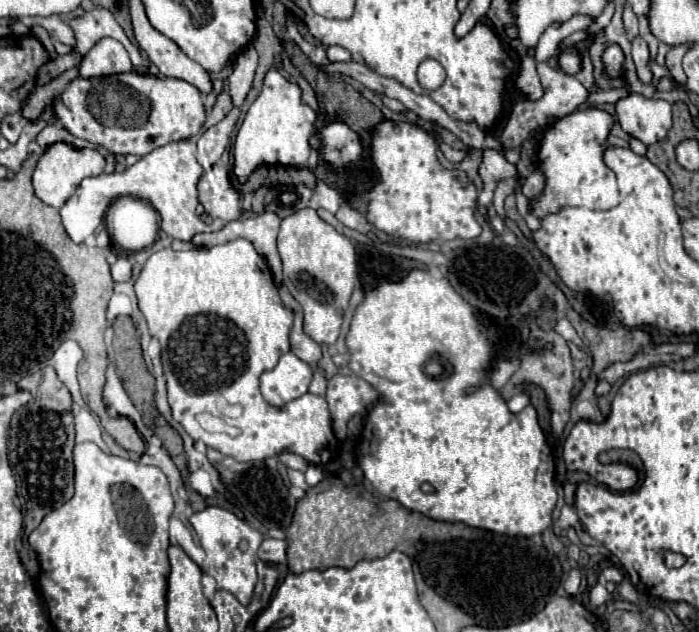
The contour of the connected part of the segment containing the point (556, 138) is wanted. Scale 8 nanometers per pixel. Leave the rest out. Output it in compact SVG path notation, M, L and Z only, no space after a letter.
M587 107L561 117L555 121L555 129L545 131L537 151L541 159L541 173L545 175L545 189L539 197L529 199L531 215L543 219L563 207L589 207L605 211L619 203L615 173L603 161L613 121L615 119L611 113L597 107Z

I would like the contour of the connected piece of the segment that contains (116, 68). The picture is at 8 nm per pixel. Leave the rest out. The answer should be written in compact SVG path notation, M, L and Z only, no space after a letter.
M99 39L83 57L79 65L79 75L89 79L89 77L101 77L101 75L115 75L115 73L127 73L131 71L131 61L129 53L125 47L111 39Z

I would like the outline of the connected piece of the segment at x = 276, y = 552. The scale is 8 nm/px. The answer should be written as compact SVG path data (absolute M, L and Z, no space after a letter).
M265 539L257 551L257 557L263 563L285 563L285 553L287 553L287 543L283 539Z

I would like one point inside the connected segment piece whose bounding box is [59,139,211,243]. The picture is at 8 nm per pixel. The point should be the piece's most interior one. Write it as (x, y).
(167, 177)

